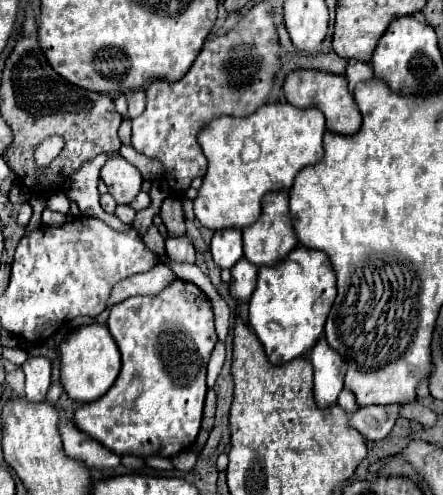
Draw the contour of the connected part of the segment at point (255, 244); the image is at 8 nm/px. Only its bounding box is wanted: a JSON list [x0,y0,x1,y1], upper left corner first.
[242,193,298,267]

